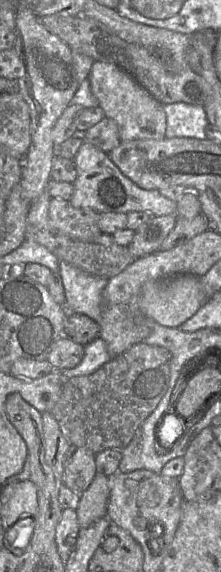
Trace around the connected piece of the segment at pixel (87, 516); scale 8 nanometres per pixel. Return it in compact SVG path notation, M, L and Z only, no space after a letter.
M96 474L89 487L80 494L80 501L76 508L81 529L89 527L97 520L107 516L109 496L108 477Z

